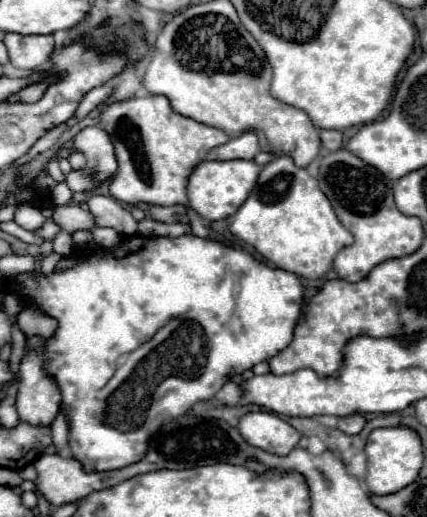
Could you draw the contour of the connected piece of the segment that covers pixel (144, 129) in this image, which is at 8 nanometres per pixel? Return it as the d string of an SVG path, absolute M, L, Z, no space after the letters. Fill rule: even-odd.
M149 95L141 99L127 99L119 103L111 103L101 113L101 125L111 135L115 153L117 153L117 175L111 179L109 191L115 199L123 203L149 203L149 205L183 205L189 207L187 201L187 179L191 171L205 161L207 151L227 143L229 135L219 131L217 127L207 127L195 119L187 119L179 113L173 113L167 97L163 95Z

